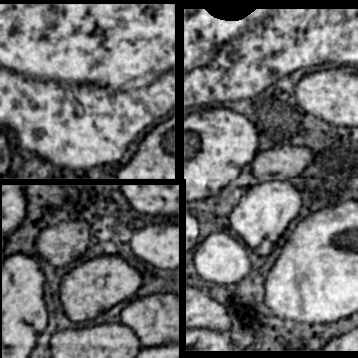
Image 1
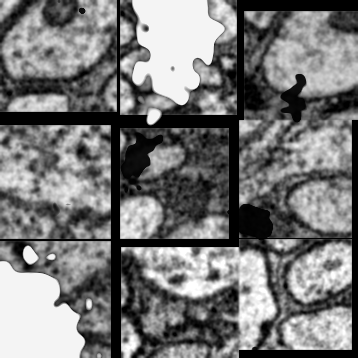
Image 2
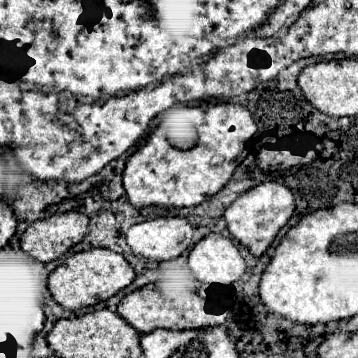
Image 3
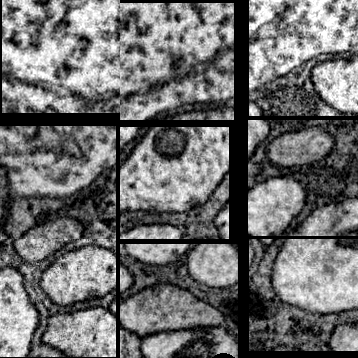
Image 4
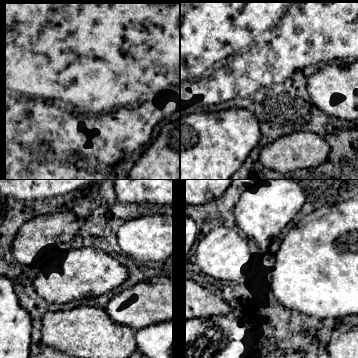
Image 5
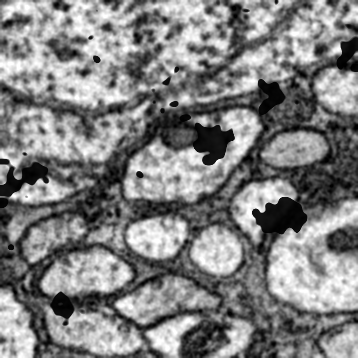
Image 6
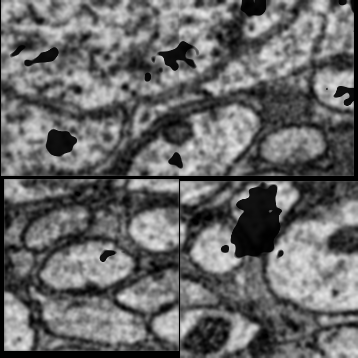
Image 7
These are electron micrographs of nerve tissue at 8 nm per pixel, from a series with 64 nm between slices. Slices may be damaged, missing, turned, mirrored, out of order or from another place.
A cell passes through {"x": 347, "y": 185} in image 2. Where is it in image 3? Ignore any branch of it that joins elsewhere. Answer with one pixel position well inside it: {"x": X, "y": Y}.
{"x": 343, "y": 89}

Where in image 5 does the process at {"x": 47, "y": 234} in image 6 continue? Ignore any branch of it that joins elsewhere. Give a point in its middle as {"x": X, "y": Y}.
{"x": 36, "y": 237}

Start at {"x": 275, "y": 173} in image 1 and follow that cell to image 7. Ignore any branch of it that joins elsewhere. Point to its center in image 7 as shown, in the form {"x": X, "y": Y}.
{"x": 292, "y": 145}

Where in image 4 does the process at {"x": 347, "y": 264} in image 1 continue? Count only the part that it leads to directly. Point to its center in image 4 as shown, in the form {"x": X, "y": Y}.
{"x": 346, "y": 255}

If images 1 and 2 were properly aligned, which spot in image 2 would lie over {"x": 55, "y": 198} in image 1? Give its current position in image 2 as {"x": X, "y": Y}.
{"x": 174, "y": 319}

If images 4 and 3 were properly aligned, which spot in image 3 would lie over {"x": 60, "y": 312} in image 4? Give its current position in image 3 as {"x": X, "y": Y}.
{"x": 64, "y": 313}

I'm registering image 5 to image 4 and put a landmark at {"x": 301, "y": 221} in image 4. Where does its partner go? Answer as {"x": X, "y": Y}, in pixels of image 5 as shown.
{"x": 299, "y": 224}

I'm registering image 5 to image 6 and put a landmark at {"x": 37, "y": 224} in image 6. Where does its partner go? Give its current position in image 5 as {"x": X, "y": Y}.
{"x": 29, "y": 224}

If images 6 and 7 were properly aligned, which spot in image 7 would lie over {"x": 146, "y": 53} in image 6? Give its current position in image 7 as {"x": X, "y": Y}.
{"x": 146, "y": 50}

